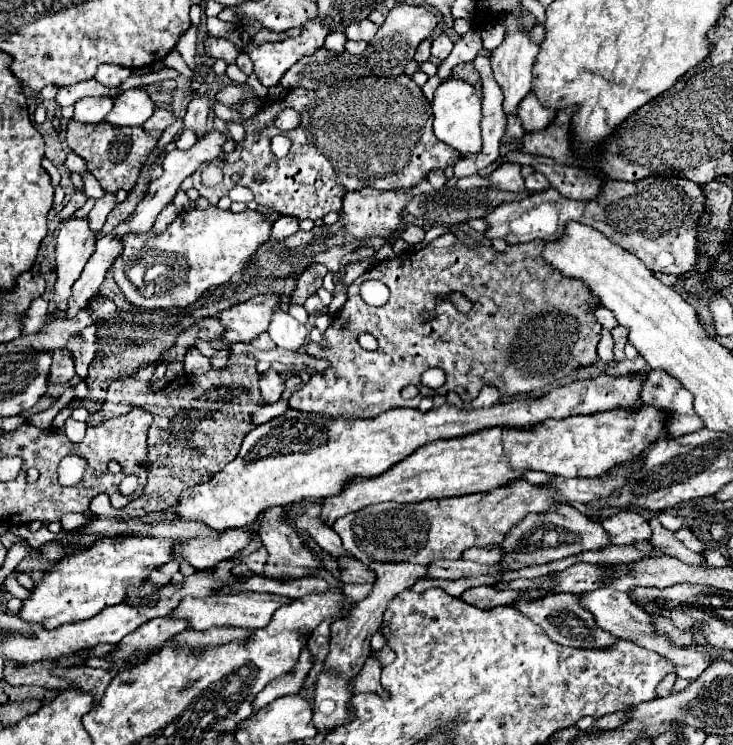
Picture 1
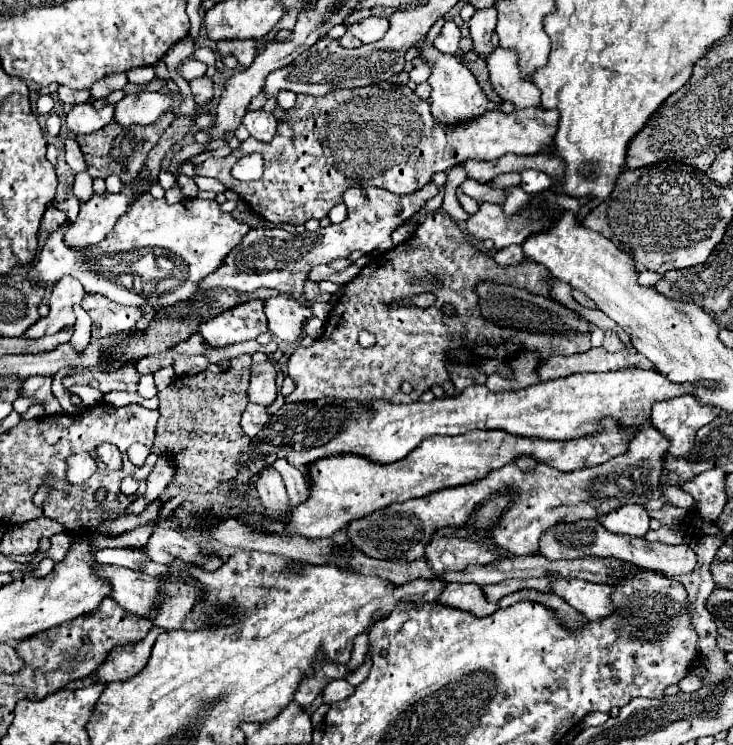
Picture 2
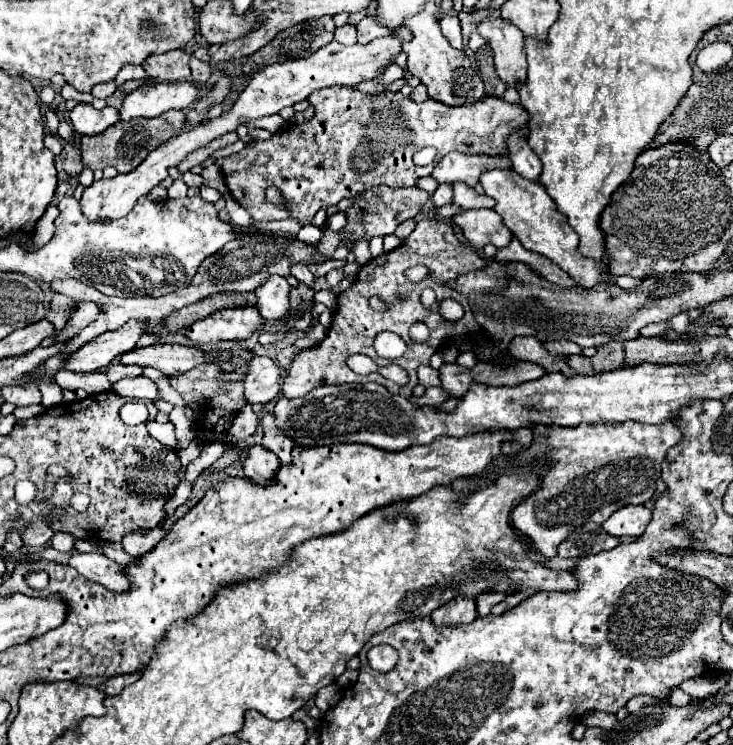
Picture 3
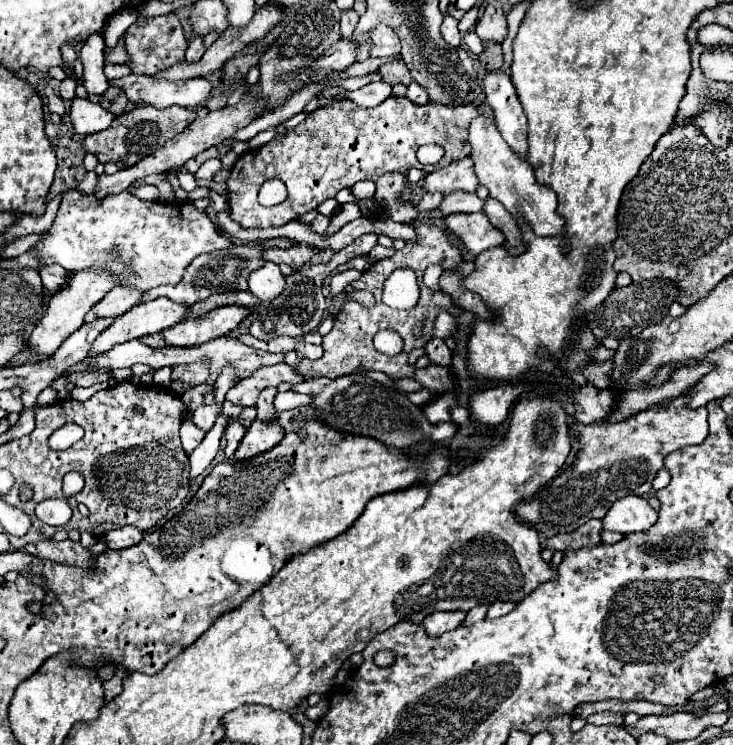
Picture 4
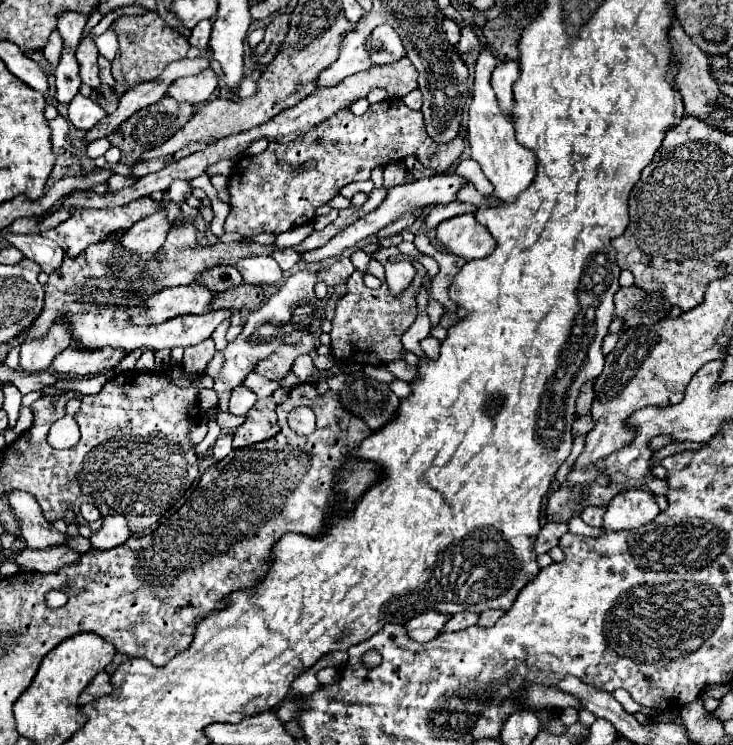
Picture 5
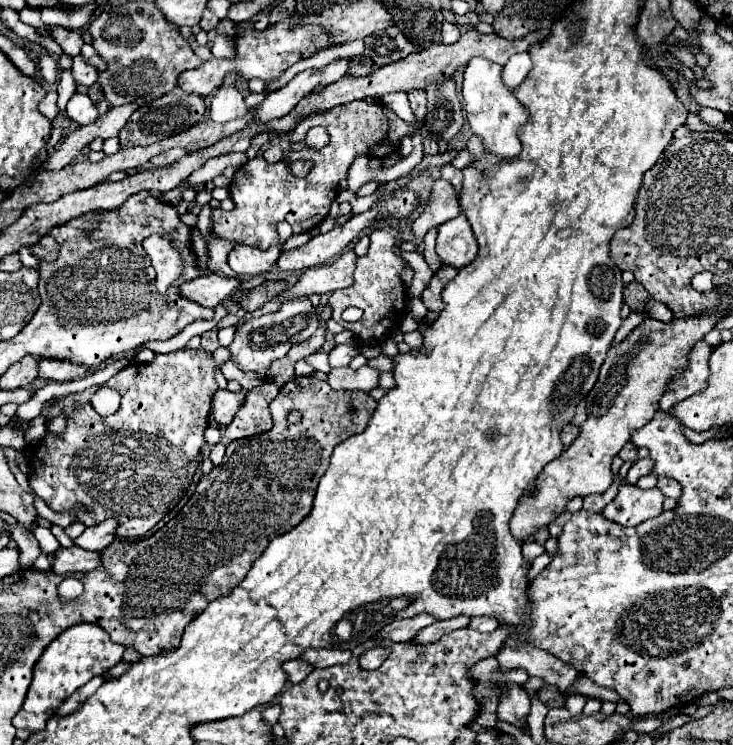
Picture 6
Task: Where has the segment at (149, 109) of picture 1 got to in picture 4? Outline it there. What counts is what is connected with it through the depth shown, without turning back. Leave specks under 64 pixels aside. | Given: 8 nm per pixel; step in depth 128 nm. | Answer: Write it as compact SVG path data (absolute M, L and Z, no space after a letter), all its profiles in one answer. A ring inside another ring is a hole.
M130 74L122 78L120 88L126 92L130 104L146 104L158 110L170 108L174 104L184 108L198 108L212 90L212 84L206 78L192 78L192 80L158 80L154 76L136 76Z

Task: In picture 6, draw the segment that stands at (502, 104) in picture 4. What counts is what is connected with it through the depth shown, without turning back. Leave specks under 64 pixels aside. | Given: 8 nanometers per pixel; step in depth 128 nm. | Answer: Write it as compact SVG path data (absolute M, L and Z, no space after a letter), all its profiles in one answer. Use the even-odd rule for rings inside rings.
M528 52L522 54L514 54L508 64L502 68L502 80L506 88L518 88L522 84L522 80L528 76L528 70L532 68L532 60L528 56Z

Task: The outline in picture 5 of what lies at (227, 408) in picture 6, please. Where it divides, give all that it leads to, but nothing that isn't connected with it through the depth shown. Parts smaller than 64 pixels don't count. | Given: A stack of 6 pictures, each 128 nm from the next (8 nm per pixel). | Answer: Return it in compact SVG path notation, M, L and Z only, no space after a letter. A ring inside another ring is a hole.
M238 386L234 392L232 392L232 398L230 398L230 412L232 414L246 414L252 406L256 404L256 398L254 398L254 392L246 386Z

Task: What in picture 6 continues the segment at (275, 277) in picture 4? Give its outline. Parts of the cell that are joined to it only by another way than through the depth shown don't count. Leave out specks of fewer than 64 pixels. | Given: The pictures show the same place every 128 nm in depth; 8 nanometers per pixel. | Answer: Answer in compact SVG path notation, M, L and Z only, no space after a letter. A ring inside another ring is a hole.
M240 244L230 252L228 264L230 264L230 268L234 270L236 276L252 278L252 276L270 272L272 266L276 264L278 256L280 256L278 246L274 250L258 250L258 248Z

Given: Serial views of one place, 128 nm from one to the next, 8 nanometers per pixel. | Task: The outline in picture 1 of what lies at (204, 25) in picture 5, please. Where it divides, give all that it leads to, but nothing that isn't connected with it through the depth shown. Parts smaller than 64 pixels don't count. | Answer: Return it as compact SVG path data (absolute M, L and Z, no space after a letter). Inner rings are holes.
M192 96L184 116L184 126L196 134L196 140L202 140L208 134L208 128L206 128L208 112L210 112L208 96Z

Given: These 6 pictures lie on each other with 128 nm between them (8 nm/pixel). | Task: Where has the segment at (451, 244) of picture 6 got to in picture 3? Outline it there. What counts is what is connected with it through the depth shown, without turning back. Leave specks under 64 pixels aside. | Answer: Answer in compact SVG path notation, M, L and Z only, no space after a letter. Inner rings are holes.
M488 208L464 210L454 218L454 224L460 226L474 248L482 248L486 244L496 244L496 248L500 248L508 246L514 238L514 234L504 226L500 214Z

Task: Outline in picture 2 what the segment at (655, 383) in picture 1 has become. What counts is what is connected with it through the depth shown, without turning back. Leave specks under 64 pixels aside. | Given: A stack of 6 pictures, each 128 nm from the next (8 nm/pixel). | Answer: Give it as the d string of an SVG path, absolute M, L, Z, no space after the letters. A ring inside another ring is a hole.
M692 394L664 400L652 406L652 426L670 440L668 454L686 456L690 454L694 434L716 418L716 408L700 406Z

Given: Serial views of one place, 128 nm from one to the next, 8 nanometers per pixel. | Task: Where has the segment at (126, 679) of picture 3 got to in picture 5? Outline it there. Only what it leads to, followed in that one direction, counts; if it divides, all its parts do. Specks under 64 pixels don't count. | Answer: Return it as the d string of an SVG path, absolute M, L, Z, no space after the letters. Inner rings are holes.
M100 672L100 674L92 680L92 684L82 692L80 704L82 704L82 706L84 706L84 704L90 704L90 702L94 702L96 698L102 698L102 696L106 696L106 694L112 694L110 674L108 674L108 672Z

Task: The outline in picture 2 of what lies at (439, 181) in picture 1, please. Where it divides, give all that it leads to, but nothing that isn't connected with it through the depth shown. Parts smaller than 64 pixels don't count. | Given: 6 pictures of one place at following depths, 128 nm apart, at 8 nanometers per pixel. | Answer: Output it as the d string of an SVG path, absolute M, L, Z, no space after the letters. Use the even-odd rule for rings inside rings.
M434 182L426 184L422 190L406 196L396 196L384 188L348 188L344 192L344 204L348 216L342 224L332 224L328 228L318 228L316 232L292 234L284 228L254 228L246 234L244 242L236 246L222 268L206 276L200 282L200 288L232 288L236 292L254 292L258 288L276 288L292 296L298 304L304 306L304 282L310 268L318 264L330 264L336 258L346 258L350 252L360 250L370 254L372 250L386 252L392 248L390 234L402 226L412 214L416 214L430 198L438 194Z

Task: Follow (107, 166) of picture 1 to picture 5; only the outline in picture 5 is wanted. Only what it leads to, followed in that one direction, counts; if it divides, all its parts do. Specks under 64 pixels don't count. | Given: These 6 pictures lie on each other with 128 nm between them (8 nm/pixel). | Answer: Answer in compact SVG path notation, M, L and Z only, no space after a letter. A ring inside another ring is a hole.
M164 96L162 100L158 100L156 104L142 108L140 112L134 112L128 120L124 120L124 124L120 124L120 128L116 128L116 132L112 136L108 136L108 142L112 146L118 146L122 156L120 162L126 166L134 166L138 162L138 158L142 156L142 152L158 148L160 144L164 144L172 132L176 132L178 128L182 128L188 118L194 114L194 106L188 102L176 102L168 96Z

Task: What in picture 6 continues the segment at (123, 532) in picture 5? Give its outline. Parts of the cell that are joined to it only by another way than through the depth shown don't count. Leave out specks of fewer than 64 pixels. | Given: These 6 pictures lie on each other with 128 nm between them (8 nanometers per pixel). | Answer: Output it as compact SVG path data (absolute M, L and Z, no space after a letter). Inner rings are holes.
M104 520L102 524L96 524L96 526L86 528L74 540L74 544L80 546L80 548L84 548L84 550L102 552L104 548L108 548L112 544L114 538L116 538L116 520Z

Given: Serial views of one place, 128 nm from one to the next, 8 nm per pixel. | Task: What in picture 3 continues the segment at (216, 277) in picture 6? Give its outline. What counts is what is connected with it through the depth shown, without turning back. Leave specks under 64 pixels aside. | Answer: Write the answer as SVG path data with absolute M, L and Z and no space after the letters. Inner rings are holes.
M130 320L128 324L124 324L124 328L118 328L114 332L106 332L106 334L100 334L96 336L94 340L90 340L88 344L84 344L84 348L78 348L72 356L68 356L68 360L64 360L64 370L70 370L70 372L98 372L102 368L108 368L108 364L128 352L128 350L134 350L136 348L136 342L140 340L140 336L150 328L150 322L136 322L136 320Z

